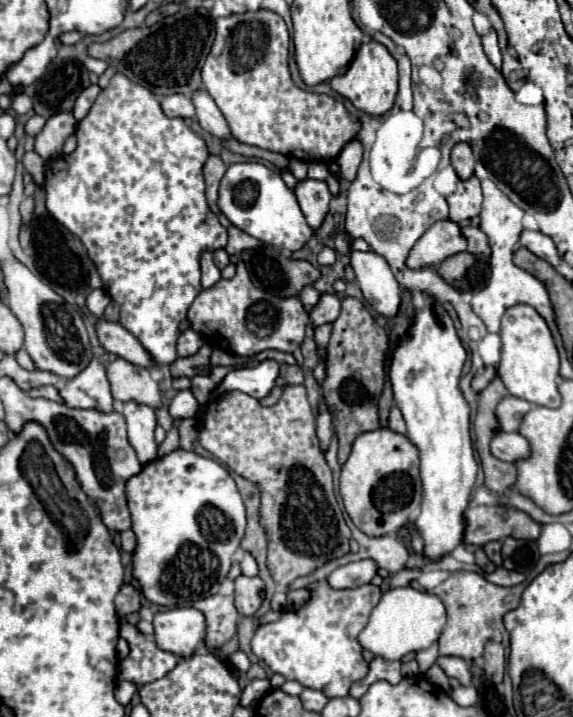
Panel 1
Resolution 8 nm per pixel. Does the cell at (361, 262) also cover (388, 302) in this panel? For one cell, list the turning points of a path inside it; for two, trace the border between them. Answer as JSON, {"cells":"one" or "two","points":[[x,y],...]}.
{"cells":"one","points":[[378,281]]}

